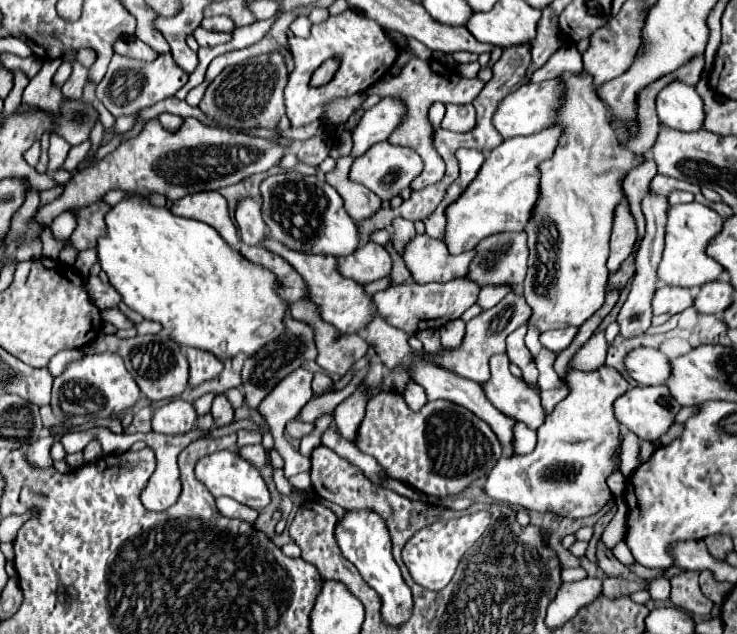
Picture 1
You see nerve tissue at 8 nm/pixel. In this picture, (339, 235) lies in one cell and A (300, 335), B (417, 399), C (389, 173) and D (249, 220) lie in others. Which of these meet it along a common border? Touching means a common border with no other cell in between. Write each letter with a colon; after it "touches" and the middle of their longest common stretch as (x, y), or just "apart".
A: apart
B: apart
C: apart
D: touches (263, 219)

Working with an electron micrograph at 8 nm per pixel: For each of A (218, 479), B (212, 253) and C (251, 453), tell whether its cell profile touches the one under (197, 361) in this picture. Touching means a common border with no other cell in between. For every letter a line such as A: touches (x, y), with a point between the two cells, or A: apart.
A: apart
B: touches (206, 351)
C: apart

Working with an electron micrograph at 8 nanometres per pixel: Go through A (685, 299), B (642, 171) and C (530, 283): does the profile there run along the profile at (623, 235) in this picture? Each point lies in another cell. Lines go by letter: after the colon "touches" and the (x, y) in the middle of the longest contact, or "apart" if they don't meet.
A: apart
B: touches (632, 217)
C: touches (609, 237)

